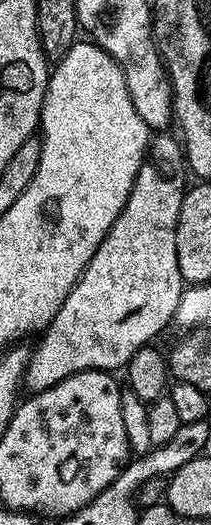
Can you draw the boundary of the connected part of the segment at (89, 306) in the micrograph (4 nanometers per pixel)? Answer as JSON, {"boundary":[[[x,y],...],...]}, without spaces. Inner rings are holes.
{"boundary":[[[159,132],[152,137],[125,208],[117,216],[113,228],[109,228],[105,240],[101,240],[97,252],[93,252],[93,260],[89,260],[83,269],[83,275],[61,304],[57,316],[53,316],[53,320],[38,335],[39,343],[31,350],[31,359],[23,377],[24,387],[31,394],[45,392],[45,388],[53,388],[53,384],[61,384],[61,380],[77,372],[118,371],[118,366],[119,369],[126,367],[133,352],[154,343],[155,337],[167,325],[172,325],[177,304],[185,289],[181,268],[177,268],[177,216],[181,212],[181,200],[188,181],[186,178],[189,178],[185,151],[180,139],[172,134]]]}

